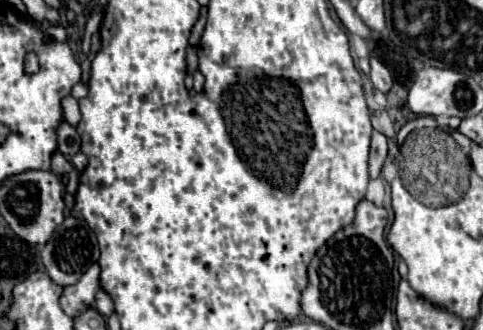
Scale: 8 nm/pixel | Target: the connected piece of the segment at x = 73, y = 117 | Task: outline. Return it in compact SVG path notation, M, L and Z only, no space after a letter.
M66 96L66 98L62 100L62 114L64 114L64 120L66 120L68 124L76 126L76 124L78 124L78 120L80 120L78 100L76 100L76 98L70 98L70 96Z

